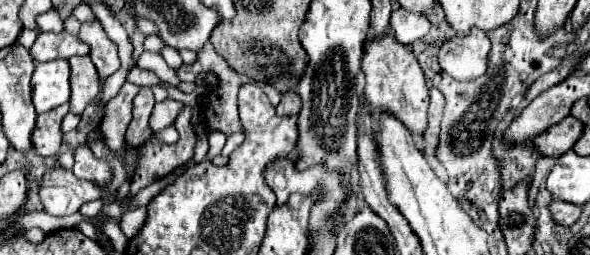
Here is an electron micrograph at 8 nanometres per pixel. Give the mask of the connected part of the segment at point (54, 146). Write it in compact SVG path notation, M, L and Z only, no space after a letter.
M63 104L51 112L43 112L37 116L37 124L33 130L33 148L41 156L53 156L59 152L63 142L61 120L69 112L69 104Z

